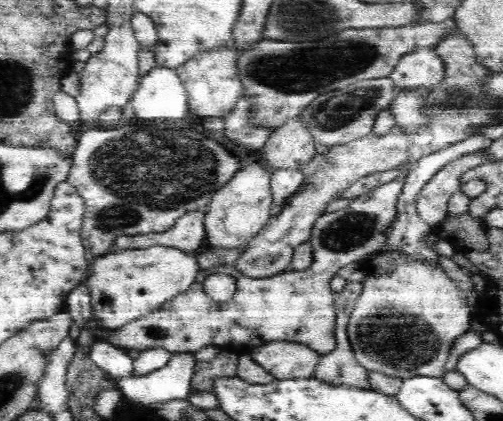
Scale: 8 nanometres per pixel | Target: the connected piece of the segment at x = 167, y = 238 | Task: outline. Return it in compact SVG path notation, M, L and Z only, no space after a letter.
M194 210L192 213L186 213L184 217L180 217L174 223L174 229L160 233L152 232L117 237L112 251L146 249L153 245L163 245L191 253L200 250L207 239L205 211Z

